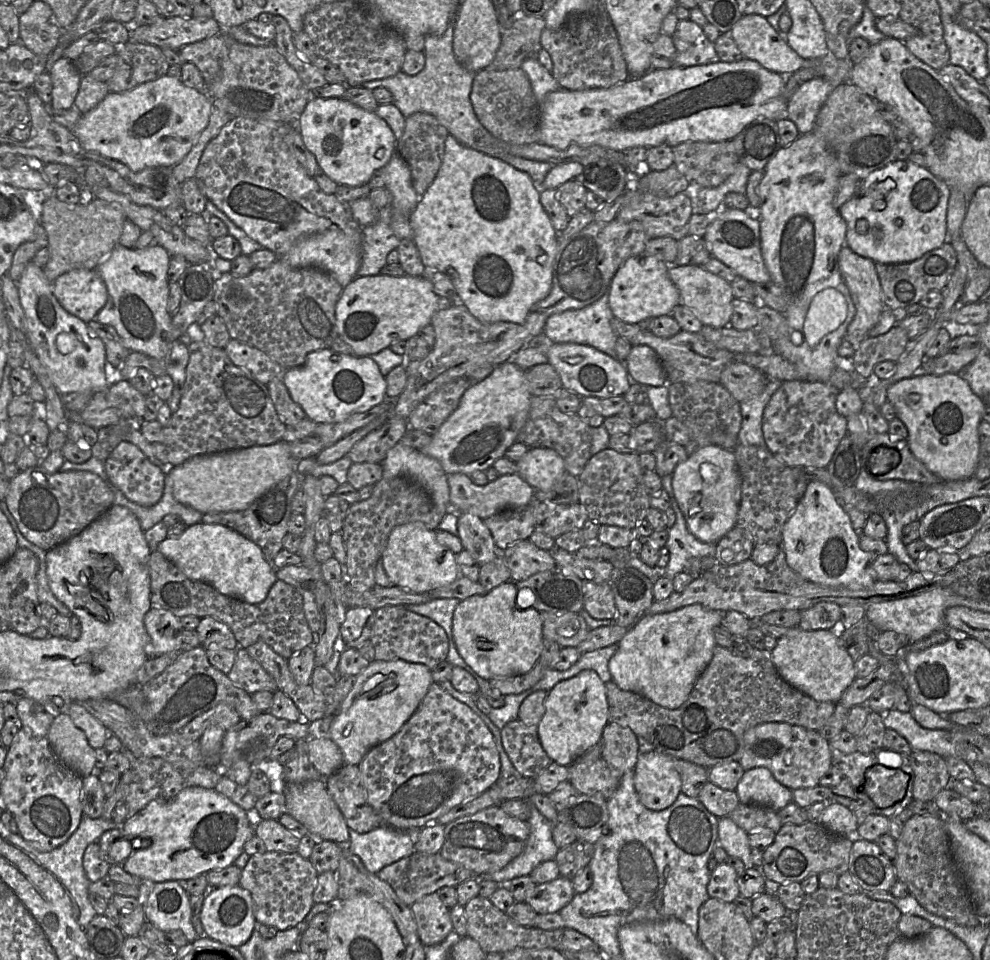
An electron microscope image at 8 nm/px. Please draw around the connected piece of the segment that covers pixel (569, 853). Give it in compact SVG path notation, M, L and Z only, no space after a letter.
M580 838L560 849L555 857L560 875L572 880L575 875L588 866L594 850L594 844Z

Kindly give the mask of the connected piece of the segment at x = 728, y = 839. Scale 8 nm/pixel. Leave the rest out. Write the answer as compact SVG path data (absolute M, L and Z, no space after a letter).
M729 816L718 819L718 844L726 851L728 856L742 860L746 869L756 868L759 871L751 857L748 833L736 825Z

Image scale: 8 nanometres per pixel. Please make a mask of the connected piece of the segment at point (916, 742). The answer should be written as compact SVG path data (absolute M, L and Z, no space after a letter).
M891 709L883 715L886 728L895 730L911 745L913 751L928 751L947 757L960 758L960 752L952 742L948 730L927 729L922 727L909 712Z

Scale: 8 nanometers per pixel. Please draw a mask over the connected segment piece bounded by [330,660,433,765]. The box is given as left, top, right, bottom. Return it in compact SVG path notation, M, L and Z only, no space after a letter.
M404 660L370 662L368 667L355 677L351 691L349 692L347 697L344 699L344 701L341 703L338 711L334 715L332 725L330 727L330 739L341 750L342 755L343 755L343 763L350 764L350 765L359 765L362 759L364 758L364 756L367 754L367 752L371 748L383 743L384 741L394 736L402 728L402 726L410 719L410 717L414 714L414 712L417 710L421 701L427 694L428 689L432 683L433 683L433 679L432 679L431 669L423 664L411 663L411 662L407 662Z

